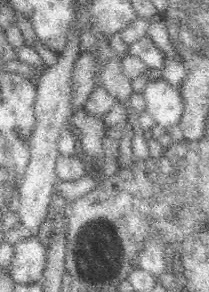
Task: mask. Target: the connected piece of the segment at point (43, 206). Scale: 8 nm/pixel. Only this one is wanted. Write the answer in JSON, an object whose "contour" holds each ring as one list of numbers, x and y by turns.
{"contour":[[72,35,67,36,67,45,58,56,58,62,50,69,36,78,37,97,34,104,36,124,29,138,30,160,19,188,20,193,20,223,28,229,30,237,39,238,39,232,43,222,47,220,49,212,50,196,58,182,55,173,55,163,59,157,57,151,59,136,62,126,66,122,66,116,70,114,70,78,74,62,80,56,78,53,78,39]]}

